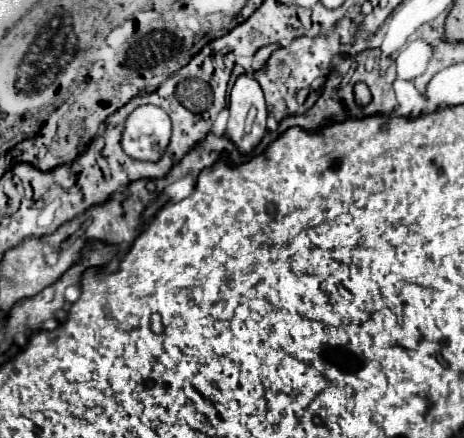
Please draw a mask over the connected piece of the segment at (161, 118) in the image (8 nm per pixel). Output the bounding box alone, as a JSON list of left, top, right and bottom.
[121,104,171,160]

